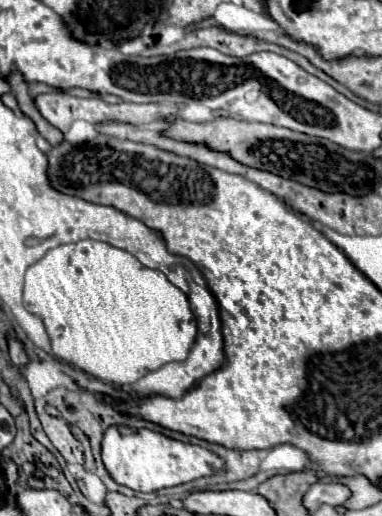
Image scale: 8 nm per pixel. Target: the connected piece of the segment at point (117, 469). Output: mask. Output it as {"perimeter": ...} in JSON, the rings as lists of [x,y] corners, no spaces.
{"perimeter":[[[109,427],[103,435],[101,457],[103,457],[105,469],[109,471],[115,483],[125,485],[133,491],[141,491],[141,493],[151,493],[151,491],[159,491],[165,487],[181,485],[181,483],[211,475],[219,469],[225,469],[225,461],[217,457],[215,453],[199,445],[175,441],[171,437],[165,437],[149,429]]]}

